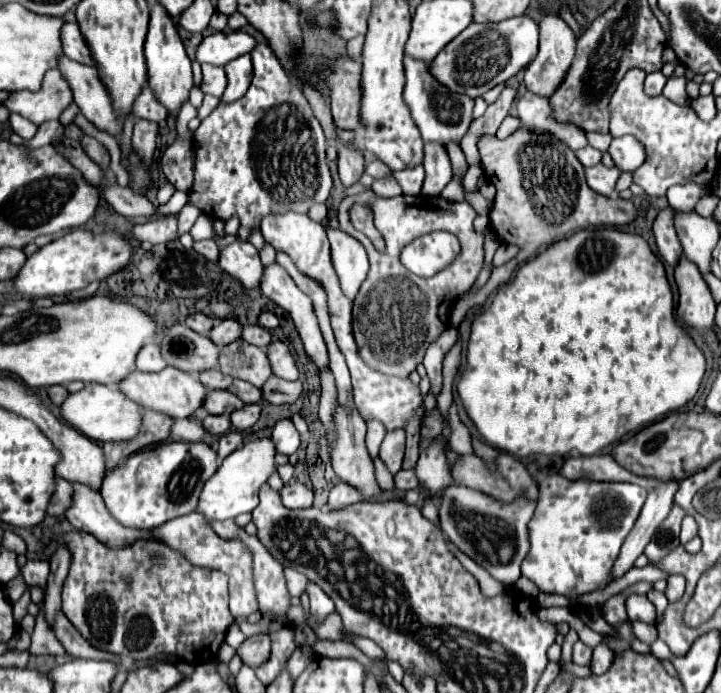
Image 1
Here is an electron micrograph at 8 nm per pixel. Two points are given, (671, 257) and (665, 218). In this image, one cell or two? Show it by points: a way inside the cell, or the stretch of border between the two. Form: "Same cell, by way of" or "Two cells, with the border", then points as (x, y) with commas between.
Same cell, by way of (661, 242)

